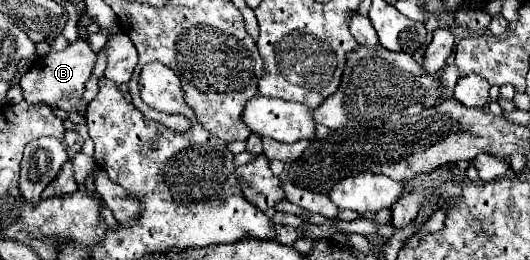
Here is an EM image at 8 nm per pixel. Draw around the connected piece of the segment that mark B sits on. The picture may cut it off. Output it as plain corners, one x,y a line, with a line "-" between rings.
78,38
62,52
50,52
46,56
40,56
32,62
30,72
20,80
20,86
24,90
24,100
30,104
48,104
62,108
66,112
78,110
82,102
84,84
92,74
92,68
96,64
96,52
92,50
88,38

